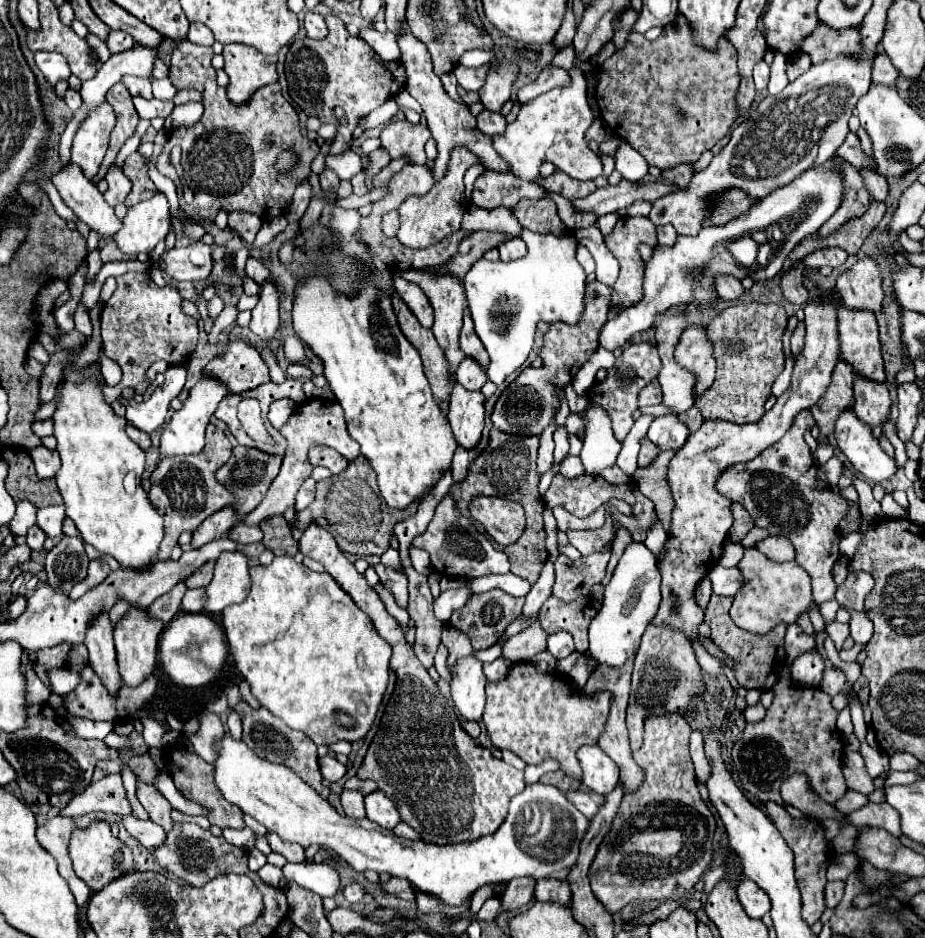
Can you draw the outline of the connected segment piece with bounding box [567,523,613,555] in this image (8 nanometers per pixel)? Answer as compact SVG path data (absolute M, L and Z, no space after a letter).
M605 523L595 531L567 531L567 537L569 543L581 551L581 555L589 555L593 551L601 551L601 547L613 539L613 531L611 525Z

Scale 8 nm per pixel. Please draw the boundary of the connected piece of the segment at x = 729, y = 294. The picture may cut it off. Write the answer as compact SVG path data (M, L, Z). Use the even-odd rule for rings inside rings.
M715 275L715 289L717 289L717 293L723 297L723 299L729 299L729 301L733 301L733 299L737 299L741 293L743 293L743 285L741 285L741 281L737 279L737 277L733 277L733 275Z

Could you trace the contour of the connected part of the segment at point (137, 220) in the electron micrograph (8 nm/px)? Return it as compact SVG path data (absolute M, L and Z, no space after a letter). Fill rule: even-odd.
M155 193L151 199L131 207L123 217L125 227L115 237L119 249L127 255L137 257L139 253L149 255L159 241L163 241L171 227L171 213L167 197Z

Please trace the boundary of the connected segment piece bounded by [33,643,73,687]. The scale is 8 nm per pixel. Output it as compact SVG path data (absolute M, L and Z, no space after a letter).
M59 643L59 645L53 645L49 649L41 649L37 653L37 659L33 663L33 671L37 673L37 677L49 687L49 669L61 669L65 667L67 659L69 659L69 651L71 651L71 643Z

